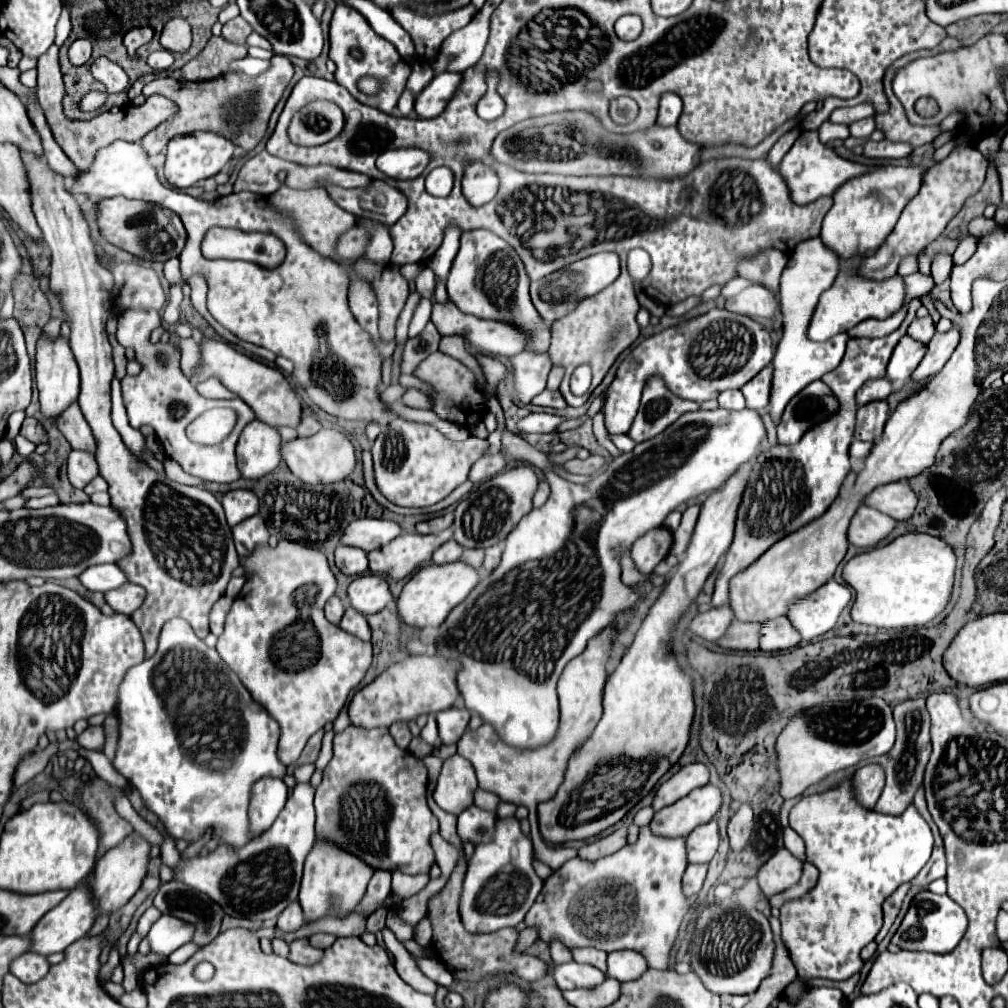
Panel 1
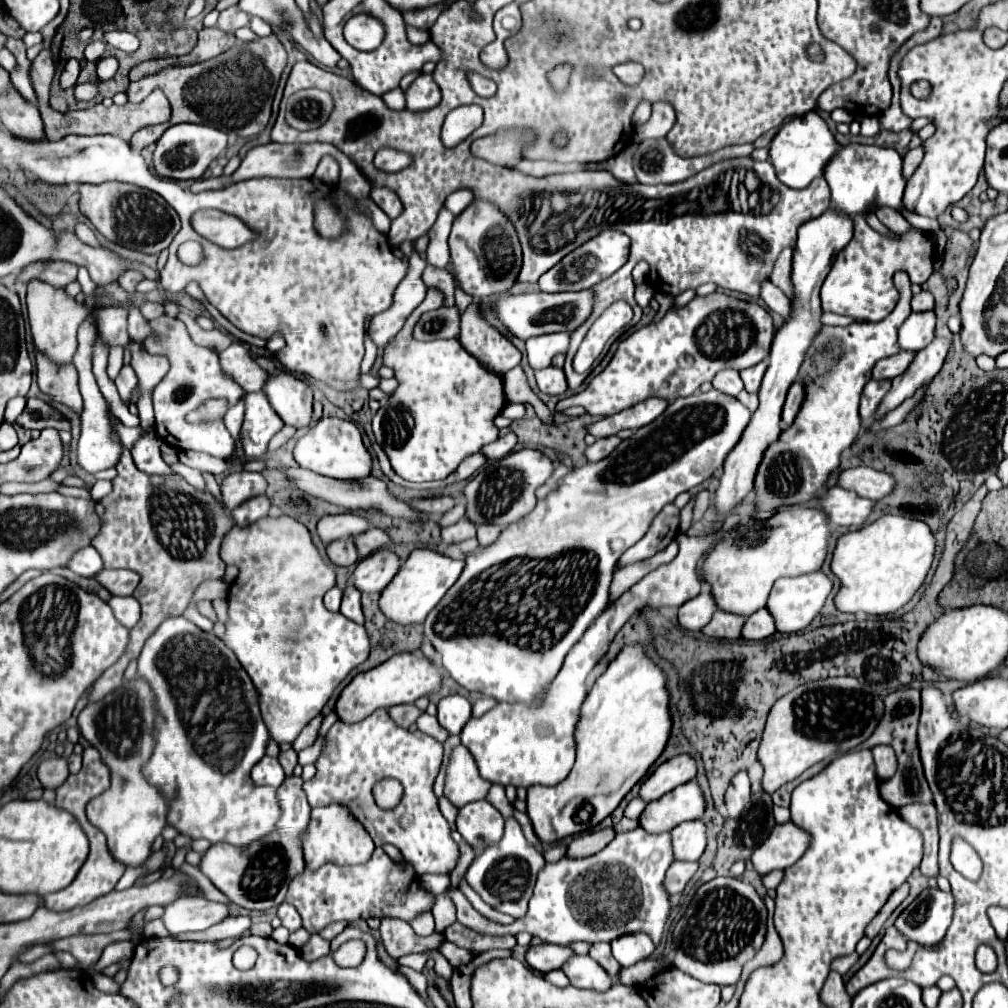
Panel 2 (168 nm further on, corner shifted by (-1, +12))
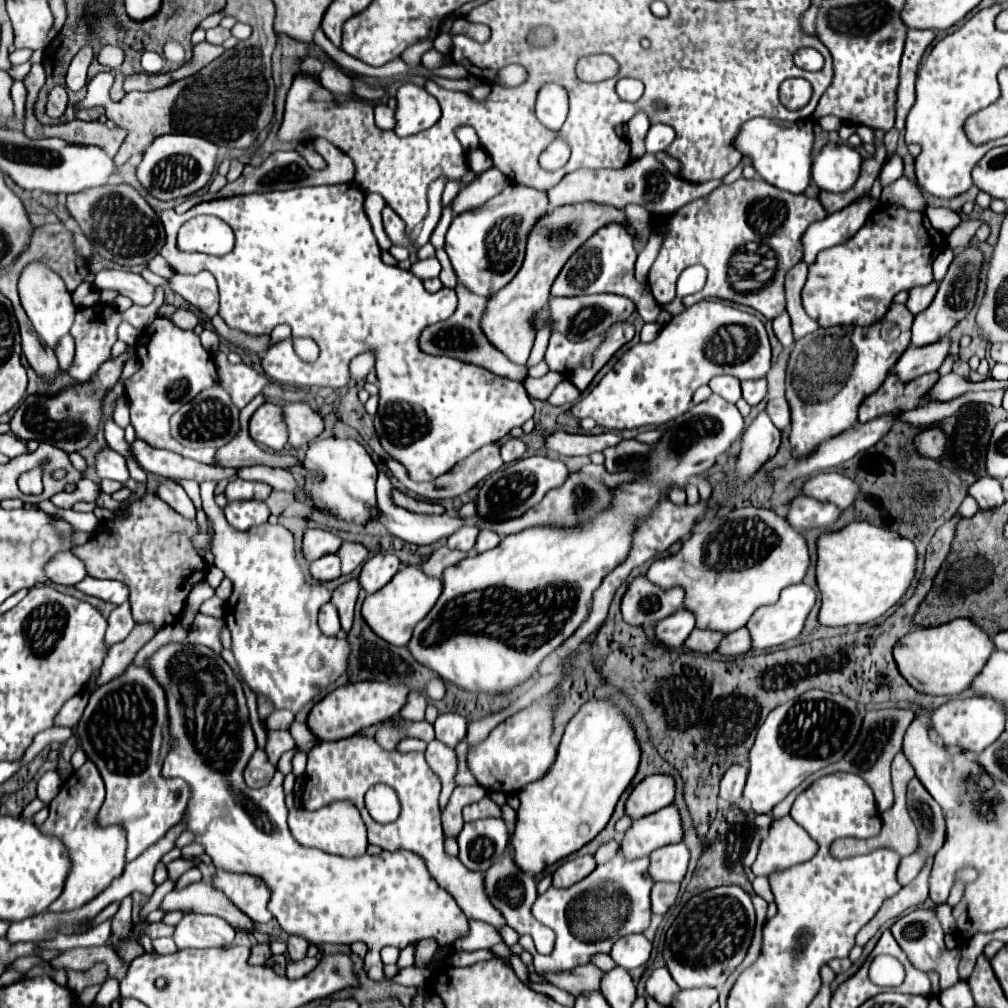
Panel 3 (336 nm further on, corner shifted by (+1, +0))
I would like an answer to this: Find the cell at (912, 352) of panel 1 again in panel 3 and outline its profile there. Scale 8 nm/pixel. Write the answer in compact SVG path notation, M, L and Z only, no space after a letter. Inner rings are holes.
M967 245L965 249L955 251L955 257L953 257L953 261L949 265L949 271L947 271L945 279L939 283L939 291L937 291L933 303L925 311L921 311L915 317L915 321L913 321L913 337L911 337L911 343L915 347L921 347L921 345L929 345L929 343L939 341L961 319L965 319L969 315L969 311L975 305L975 295L977 295L977 287L979 287L981 265L983 265L983 251L977 245Z

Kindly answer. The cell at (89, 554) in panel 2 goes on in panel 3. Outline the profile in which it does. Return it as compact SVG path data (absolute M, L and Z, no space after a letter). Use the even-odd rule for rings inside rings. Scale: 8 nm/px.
M61 551L59 555L55 555L55 559L51 559L51 563L47 563L49 581L59 585L75 585L85 575L87 571L83 561L77 559L71 551Z

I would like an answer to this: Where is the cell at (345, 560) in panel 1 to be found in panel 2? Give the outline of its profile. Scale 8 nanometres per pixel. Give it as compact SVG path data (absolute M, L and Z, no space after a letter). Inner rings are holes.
M341 539L327 545L327 555L335 565L353 565L359 561L353 539Z

